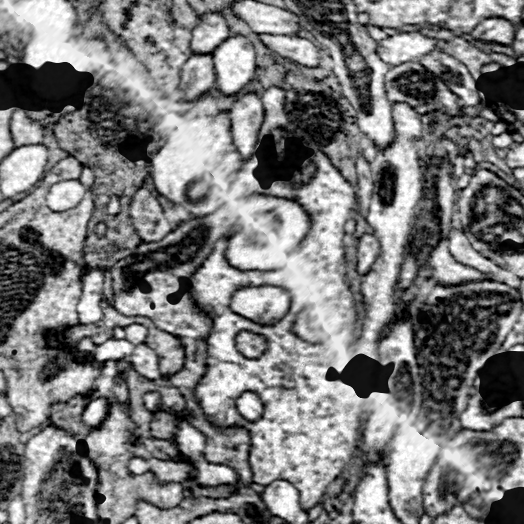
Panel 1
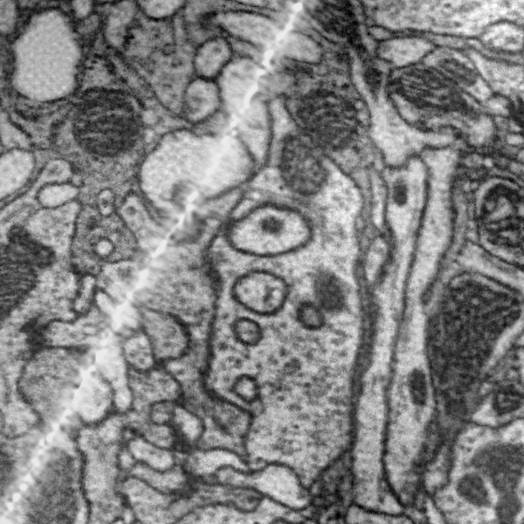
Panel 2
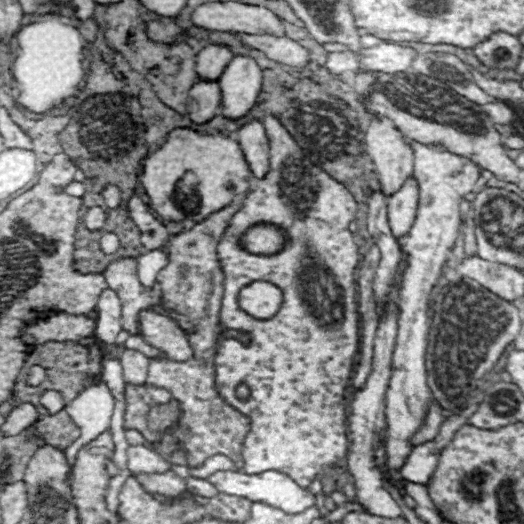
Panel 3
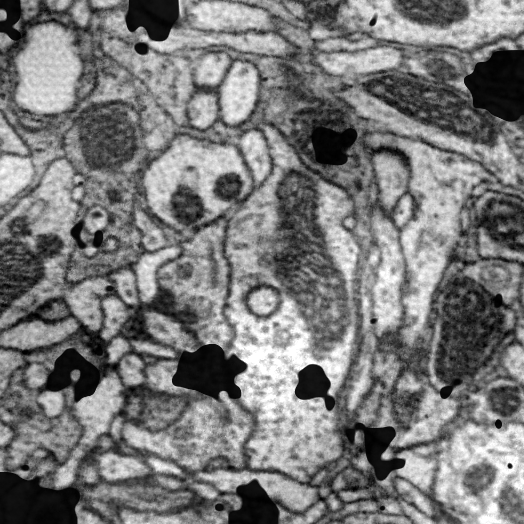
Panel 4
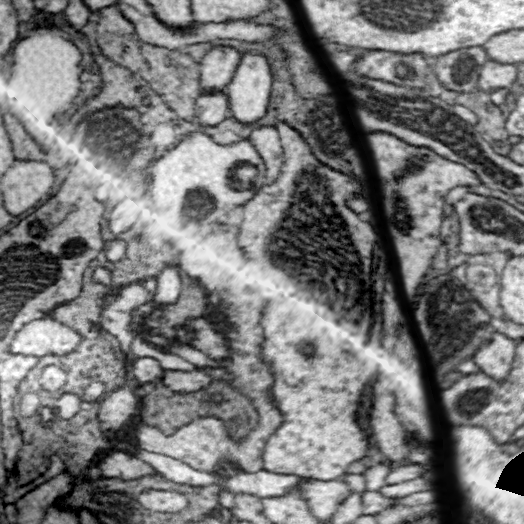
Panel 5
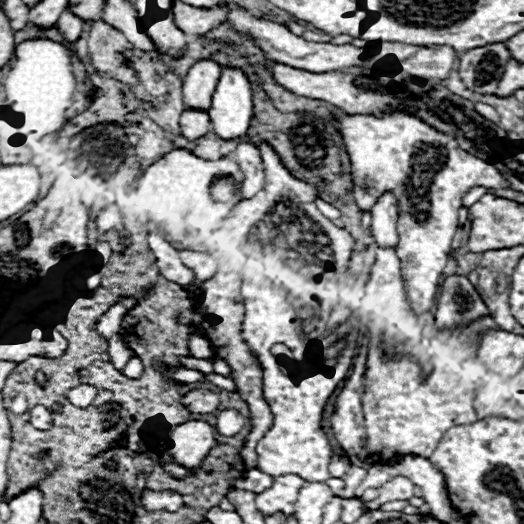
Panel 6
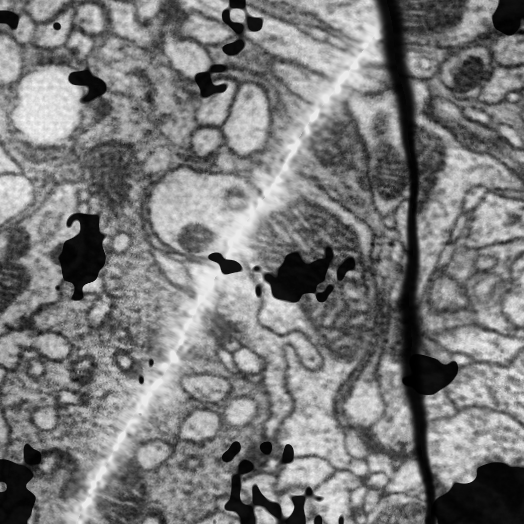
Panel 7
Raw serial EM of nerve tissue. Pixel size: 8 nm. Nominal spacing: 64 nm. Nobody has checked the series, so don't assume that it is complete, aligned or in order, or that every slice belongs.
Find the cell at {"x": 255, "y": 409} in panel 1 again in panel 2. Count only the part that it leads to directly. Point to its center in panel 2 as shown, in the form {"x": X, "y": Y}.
{"x": 246, "y": 388}

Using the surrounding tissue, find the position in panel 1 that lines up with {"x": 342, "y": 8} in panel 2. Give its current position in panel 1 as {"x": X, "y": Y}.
{"x": 331, "y": 7}

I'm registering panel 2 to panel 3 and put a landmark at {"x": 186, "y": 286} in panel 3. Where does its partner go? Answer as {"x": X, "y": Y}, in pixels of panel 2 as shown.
{"x": 189, "y": 279}

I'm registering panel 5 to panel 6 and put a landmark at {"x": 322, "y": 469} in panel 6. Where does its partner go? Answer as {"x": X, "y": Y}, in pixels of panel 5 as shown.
{"x": 343, "y": 465}

